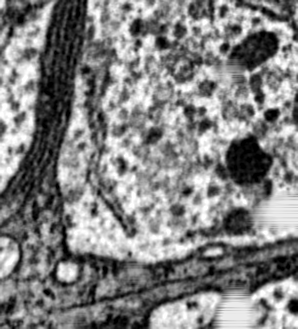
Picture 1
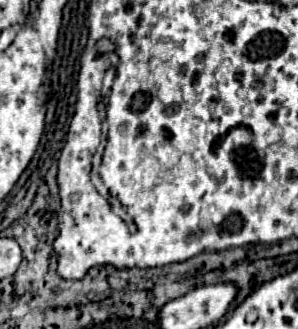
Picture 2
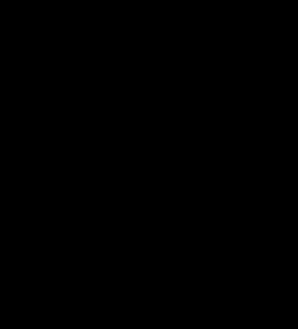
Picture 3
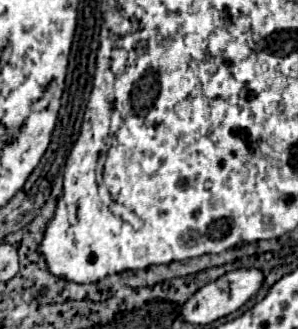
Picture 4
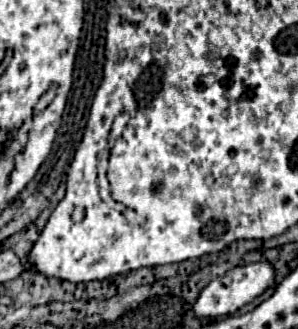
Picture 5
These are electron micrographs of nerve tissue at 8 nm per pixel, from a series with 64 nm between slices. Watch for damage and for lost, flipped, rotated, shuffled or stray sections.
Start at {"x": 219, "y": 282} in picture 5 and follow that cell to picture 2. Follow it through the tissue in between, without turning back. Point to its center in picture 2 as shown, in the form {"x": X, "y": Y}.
{"x": 206, "y": 305}

